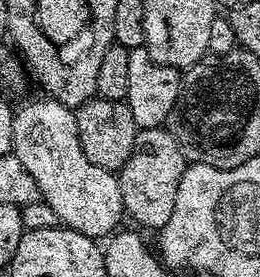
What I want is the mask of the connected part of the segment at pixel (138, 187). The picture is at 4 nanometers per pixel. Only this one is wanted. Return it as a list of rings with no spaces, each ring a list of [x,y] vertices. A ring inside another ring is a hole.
[[[138,129],[135,148],[117,174],[119,192],[123,192],[125,214],[128,217],[133,217],[138,222],[138,224],[136,223],[138,227],[146,226],[147,229],[153,230],[153,232],[159,232],[167,224],[167,220],[171,220],[171,212],[175,209],[175,196],[179,193],[179,180],[183,180],[183,172],[186,165],[187,163],[179,144],[175,140],[175,136],[169,134],[168,129]]]

